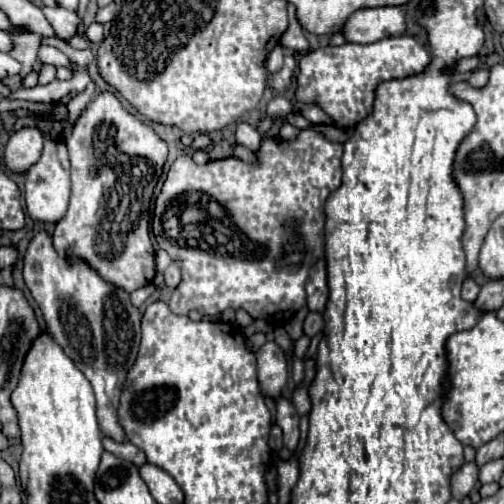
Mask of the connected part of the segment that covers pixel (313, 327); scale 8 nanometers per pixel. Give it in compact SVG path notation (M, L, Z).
M308 313L306 315L306 319L304 319L304 335L314 337L314 335L318 335L322 331L322 327L324 327L324 319L322 319L320 313Z

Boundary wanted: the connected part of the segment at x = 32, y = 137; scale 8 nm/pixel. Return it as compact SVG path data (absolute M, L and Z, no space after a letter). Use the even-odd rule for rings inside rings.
M22 127L16 131L4 153L4 161L12 171L26 171L34 165L42 151L42 133L36 127Z

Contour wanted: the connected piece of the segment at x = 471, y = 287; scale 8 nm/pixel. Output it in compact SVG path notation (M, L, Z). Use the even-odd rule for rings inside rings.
M468 277L468 279L464 281L464 285L462 285L462 299L466 299L466 301L474 301L476 295L478 295L478 291L480 291L480 287L476 285L476 281Z

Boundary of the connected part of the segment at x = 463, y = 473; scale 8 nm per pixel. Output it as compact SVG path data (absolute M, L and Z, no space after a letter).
M464 463L462 469L450 481L450 485L452 485L452 497L456 501L462 501L464 497L468 497L470 489L474 487L476 481L478 481L478 465L476 463Z

